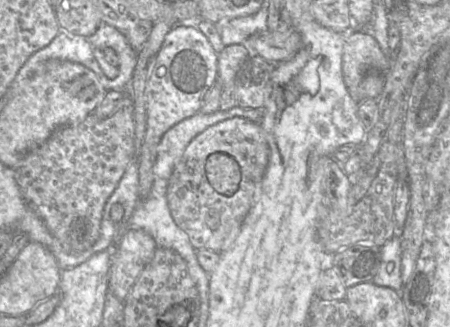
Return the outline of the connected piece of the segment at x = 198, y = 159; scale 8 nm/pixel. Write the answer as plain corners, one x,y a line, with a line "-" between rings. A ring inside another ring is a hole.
244,118
219,122
197,135
177,161
167,187
167,201
175,224
186,233
195,249
223,252
236,240
248,214
255,191
269,162
270,149
260,124
-
213,153
233,157
241,170
238,190
231,196
216,192
208,182
205,164

